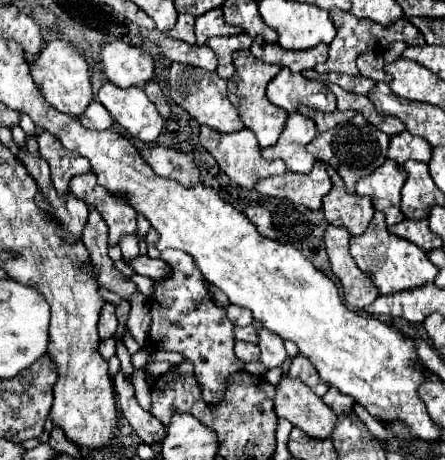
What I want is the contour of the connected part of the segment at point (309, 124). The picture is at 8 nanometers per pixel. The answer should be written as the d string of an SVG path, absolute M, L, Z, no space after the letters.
M300 112L288 114L288 122L284 132L280 134L280 140L276 146L262 150L262 156L268 154L270 160L282 158L286 162L286 168L296 174L308 174L314 166L314 158L306 150L306 144L318 136L316 124L302 116Z

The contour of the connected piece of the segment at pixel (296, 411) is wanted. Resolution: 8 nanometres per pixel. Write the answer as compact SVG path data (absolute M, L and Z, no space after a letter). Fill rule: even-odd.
M282 374L276 384L274 412L280 418L290 420L294 426L304 430L312 438L330 438L336 414L330 406L324 404L320 396L316 396L304 382Z

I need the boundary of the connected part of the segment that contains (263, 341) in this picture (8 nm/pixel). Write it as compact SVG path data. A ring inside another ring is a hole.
M254 324L256 326L256 330L258 330L258 338L260 338L260 342L258 342L258 346L260 346L260 352L262 352L262 364L266 366L266 368L276 368L276 366L280 366L282 362L284 362L284 358L286 358L286 350L284 350L284 342L282 342L282 338L278 338L276 334L272 334L272 332L268 332L264 326L260 326L260 324Z

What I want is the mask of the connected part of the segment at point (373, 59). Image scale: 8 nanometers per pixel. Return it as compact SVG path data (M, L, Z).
M366 52L358 56L358 70L362 76L372 78L376 82L390 82L392 78L384 72L384 58L376 52Z

